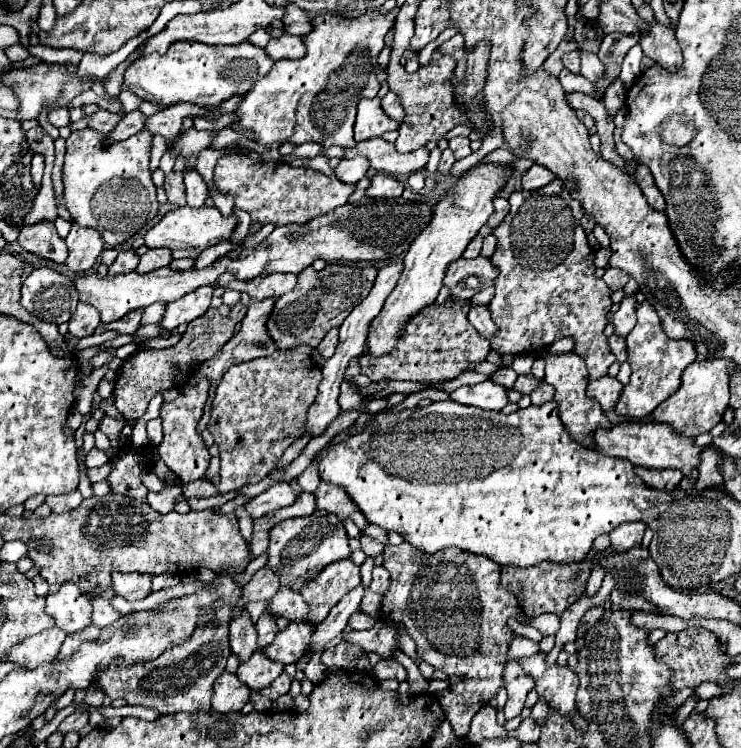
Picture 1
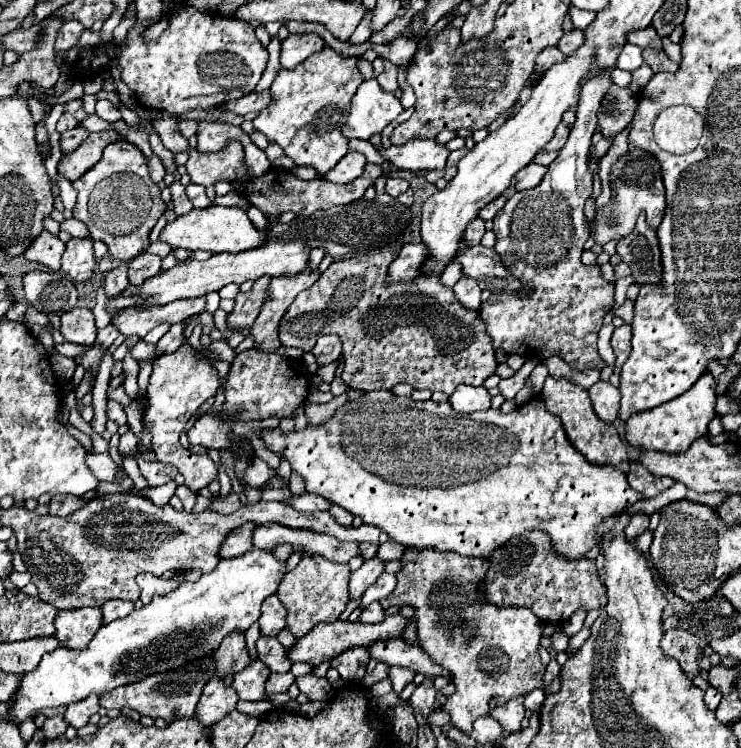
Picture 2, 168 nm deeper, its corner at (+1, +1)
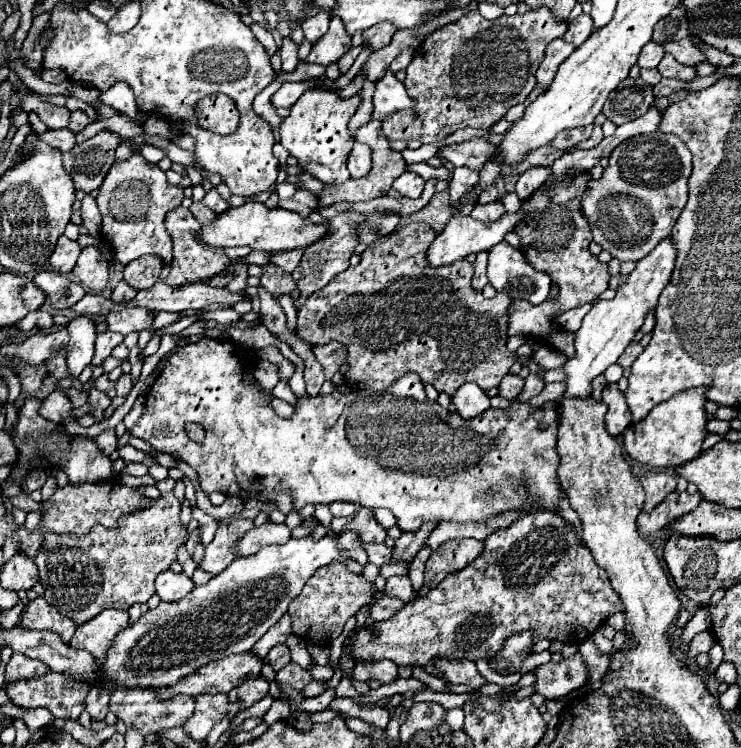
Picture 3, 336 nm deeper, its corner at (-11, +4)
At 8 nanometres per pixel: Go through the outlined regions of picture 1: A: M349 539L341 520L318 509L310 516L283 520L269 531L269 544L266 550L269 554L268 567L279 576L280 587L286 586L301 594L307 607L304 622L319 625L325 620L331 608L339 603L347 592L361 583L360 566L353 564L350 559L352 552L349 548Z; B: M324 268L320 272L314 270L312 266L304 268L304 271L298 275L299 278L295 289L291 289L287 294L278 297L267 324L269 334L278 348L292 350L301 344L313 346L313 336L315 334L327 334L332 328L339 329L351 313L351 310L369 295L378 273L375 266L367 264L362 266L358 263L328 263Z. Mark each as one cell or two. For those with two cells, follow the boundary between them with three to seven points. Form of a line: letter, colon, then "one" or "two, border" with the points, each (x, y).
A: two, border (349, 558), (344, 557), (329, 563), (308, 579), (298, 590)
B: one

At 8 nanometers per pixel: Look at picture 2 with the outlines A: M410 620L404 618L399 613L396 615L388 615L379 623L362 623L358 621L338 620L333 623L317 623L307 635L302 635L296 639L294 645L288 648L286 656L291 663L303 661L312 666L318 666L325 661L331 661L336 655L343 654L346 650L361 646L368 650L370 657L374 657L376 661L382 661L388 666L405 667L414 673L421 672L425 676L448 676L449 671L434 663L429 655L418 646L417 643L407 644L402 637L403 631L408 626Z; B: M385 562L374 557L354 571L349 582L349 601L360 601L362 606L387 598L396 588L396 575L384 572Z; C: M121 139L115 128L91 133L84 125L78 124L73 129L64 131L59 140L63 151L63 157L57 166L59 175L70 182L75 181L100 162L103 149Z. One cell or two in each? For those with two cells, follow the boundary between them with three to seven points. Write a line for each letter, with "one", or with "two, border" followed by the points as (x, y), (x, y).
A: two, border (402, 638), (391, 637), (388, 640), (379, 640), (366, 648)
B: two, border (383, 572), (364, 591), (361, 598)
C: two, border (91, 133), (74, 150), (63, 154)

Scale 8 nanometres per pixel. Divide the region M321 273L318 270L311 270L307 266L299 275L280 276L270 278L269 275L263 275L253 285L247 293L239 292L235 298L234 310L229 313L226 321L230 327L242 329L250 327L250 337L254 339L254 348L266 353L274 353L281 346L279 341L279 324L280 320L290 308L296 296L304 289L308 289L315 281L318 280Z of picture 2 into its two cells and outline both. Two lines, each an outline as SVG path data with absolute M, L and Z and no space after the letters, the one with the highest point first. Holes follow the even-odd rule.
M307 266L299 275L271 278L267 290L267 302L263 304L260 309L260 314L250 326L250 337L254 339L253 349L265 351L266 353L274 353L277 351L276 349L281 346L278 334L280 320L288 308L290 308L296 296L299 295L301 291L304 291L304 289L308 289L308 287L318 280L320 275L321 273L319 273L318 270L311 270L311 267Z
M263 275L247 293L239 292L236 295L234 310L226 318L227 325L242 329L242 327L250 327L255 322L261 307L267 302L267 290L270 281L269 275Z

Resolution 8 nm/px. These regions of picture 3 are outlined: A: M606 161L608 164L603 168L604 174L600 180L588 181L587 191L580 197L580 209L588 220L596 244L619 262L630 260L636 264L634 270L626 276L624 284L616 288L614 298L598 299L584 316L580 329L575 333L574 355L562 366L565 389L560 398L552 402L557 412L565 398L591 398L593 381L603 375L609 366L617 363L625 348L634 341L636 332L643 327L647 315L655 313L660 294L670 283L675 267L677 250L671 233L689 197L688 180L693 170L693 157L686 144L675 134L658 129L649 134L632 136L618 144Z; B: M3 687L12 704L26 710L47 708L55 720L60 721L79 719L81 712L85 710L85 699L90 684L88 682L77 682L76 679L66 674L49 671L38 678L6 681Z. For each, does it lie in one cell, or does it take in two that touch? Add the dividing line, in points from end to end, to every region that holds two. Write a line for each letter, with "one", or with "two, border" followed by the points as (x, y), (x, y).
A: two, border (670, 235), (666, 235), (648, 253), (635, 262)
B: one

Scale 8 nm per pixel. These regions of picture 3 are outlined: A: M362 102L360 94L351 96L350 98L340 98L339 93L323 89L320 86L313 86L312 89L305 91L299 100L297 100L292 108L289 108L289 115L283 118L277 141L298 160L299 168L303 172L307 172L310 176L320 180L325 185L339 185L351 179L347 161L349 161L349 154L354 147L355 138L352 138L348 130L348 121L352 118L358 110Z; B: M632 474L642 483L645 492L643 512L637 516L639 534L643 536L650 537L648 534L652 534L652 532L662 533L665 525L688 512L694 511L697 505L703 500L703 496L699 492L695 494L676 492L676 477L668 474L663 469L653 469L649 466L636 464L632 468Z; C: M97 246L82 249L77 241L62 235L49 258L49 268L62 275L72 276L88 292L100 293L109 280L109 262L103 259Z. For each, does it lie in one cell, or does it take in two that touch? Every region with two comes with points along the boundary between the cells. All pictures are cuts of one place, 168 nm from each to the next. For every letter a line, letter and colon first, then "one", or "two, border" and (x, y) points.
A: one
B: two, border (675, 491), (672, 491), (649, 511), (643, 512)
C: two, border (83, 249), (70, 272), (71, 275)

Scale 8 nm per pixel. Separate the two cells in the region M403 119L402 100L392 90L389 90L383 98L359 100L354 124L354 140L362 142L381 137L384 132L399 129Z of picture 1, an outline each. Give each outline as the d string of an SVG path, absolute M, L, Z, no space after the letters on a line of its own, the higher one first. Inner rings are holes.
M389 90L381 100L381 107L384 109L384 112L390 117L393 117L397 122L402 122L404 119L404 108L402 105L402 100L400 97Z
M382 98L359 100L354 124L354 140L362 142L381 137L384 132L399 129L400 122L390 117L381 107Z

